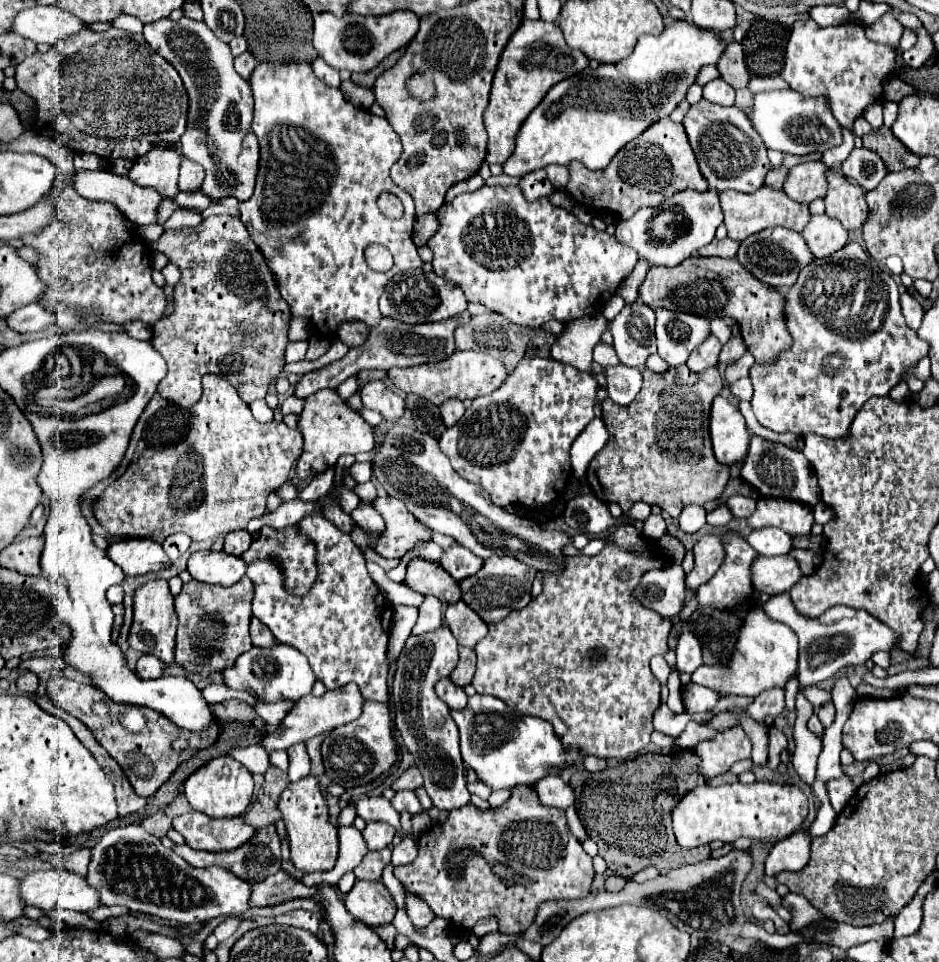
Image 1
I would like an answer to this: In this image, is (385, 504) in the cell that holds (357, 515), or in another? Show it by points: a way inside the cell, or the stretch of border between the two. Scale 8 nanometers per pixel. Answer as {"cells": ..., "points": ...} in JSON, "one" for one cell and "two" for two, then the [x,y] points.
{"cells":"two","points":[[370,502],[370,504],[381,514],[381,517],[383,517],[386,523],[386,531],[381,536],[379,536]]}

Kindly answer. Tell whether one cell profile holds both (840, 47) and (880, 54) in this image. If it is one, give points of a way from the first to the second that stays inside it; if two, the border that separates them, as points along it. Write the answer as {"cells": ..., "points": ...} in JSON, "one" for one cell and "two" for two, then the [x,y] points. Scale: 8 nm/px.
{"cells":"one","points":[[860,51]]}

